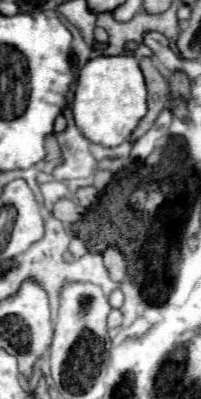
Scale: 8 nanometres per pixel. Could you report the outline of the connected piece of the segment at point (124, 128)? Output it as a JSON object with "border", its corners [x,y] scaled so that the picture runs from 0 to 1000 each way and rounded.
{"border":[[[662,138],[443,148],[393,183],[353,278],[373,313],[453,358],[582,368],[632,353],[701,293],[731,283],[731,223],[692,173],[692,148]]]}

